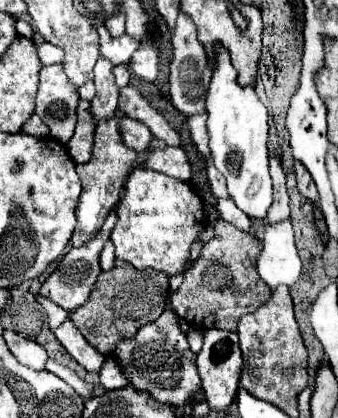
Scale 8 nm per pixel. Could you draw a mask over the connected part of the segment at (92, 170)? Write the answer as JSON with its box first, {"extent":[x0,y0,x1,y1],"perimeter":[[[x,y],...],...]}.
{"extent":[72,111,138,247],"perimeter":[[[116,111],[114,119],[106,119],[106,123],[98,123],[96,125],[96,141],[94,141],[94,151],[92,151],[92,159],[84,165],[76,165],[78,177],[82,181],[82,195],[76,207],[76,217],[78,217],[78,225],[72,233],[72,245],[80,247],[82,243],[90,241],[102,227],[106,215],[110,209],[114,209],[114,205],[120,199],[124,181],[128,179],[128,175],[132,173],[132,169],[136,167],[138,161],[138,153],[130,151],[130,147],[126,147],[122,143],[122,135],[118,135],[118,121],[122,121],[126,115],[122,115],[122,111]]]}

